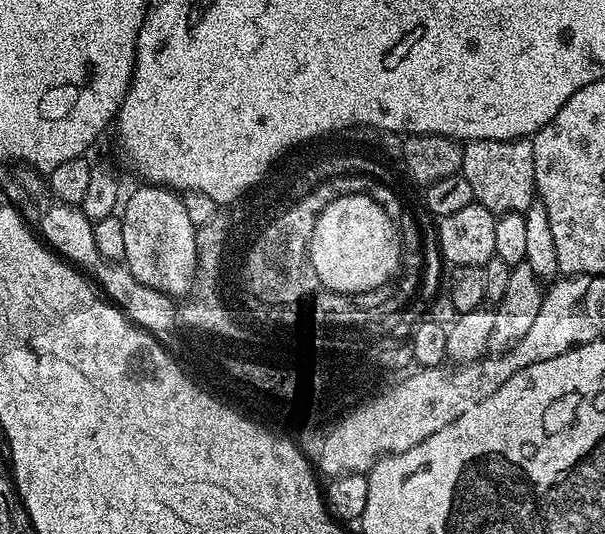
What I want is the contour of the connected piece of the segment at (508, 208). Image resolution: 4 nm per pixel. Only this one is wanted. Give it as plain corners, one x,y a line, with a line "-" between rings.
531,139
469,140
463,145
460,172
474,190
474,201
493,214
523,213
537,199

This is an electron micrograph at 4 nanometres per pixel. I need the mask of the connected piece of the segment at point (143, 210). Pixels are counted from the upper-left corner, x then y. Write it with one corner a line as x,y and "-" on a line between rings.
140,186
132,197
122,204
122,242
126,245
123,263
142,282
142,286
150,286
154,290
164,292
173,298
187,297
192,288
192,279
196,272
196,231
197,227
190,225
187,215
178,196
165,187

